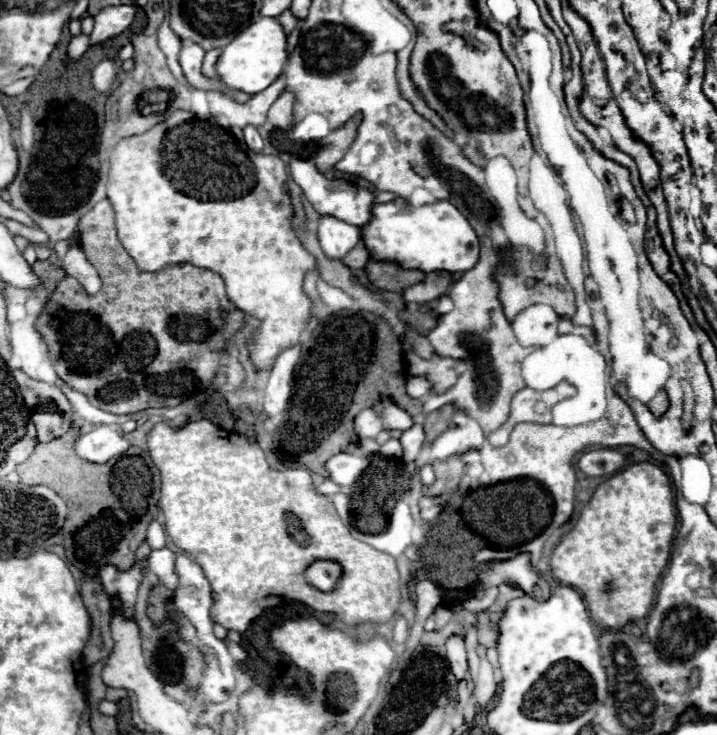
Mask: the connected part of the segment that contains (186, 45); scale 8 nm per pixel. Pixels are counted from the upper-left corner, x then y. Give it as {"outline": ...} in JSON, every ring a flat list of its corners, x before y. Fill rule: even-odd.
{"outline":[[190,41,182,43,182,49,180,49,180,67,182,67,182,73,184,73,186,81,192,87,196,87,196,89,218,89,218,91,228,93,230,97,234,97,240,103,244,103,250,97,248,93,240,93,240,91,232,91,232,89,224,87,216,77,214,79,206,79,200,73,202,59,204,59,204,49,200,49,200,45,190,43]]}

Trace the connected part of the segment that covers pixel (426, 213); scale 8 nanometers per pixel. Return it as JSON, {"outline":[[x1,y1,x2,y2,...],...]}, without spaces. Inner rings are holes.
{"outline":[[398,199,374,205,370,221,362,225,362,241,374,261,392,261,404,269,420,269,424,273,460,273,472,269,478,261,478,237,468,219,450,201,412,207]]}

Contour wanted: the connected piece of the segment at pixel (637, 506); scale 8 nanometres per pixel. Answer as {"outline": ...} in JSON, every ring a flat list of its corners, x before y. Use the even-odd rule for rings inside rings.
{"outline":[[632,463,616,473,594,491,592,499,580,511,580,517,570,533,566,533,552,553,552,575,562,583,576,587,590,609,594,623,600,629,622,629,630,621,644,619,654,603,656,581,666,569,670,543,676,531,674,493,664,471,652,463]]}

